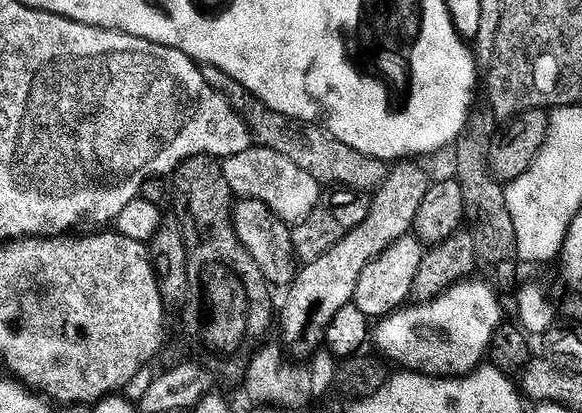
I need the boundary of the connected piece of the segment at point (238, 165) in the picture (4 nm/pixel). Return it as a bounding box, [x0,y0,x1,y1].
[225,149,324,225]

